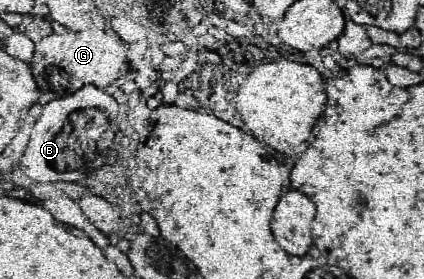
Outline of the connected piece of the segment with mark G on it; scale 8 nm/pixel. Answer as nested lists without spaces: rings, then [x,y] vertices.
[[[88,29],[84,33],[66,31],[64,35],[52,33],[36,43],[36,59],[30,69],[38,83],[36,103],[46,105],[58,95],[76,91],[82,85],[94,85],[96,89],[104,91],[124,75],[126,57],[120,43],[112,41],[106,33],[100,33],[96,29]]]

